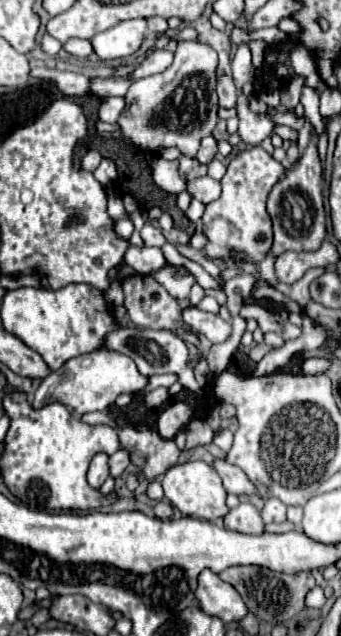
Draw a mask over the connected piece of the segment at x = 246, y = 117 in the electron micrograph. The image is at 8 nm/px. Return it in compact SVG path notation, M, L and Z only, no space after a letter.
M238 96L238 118L240 118L240 136L246 144L258 146L264 138L274 134L276 122L270 116L262 116L262 114L254 114L248 108L248 100L246 96Z

